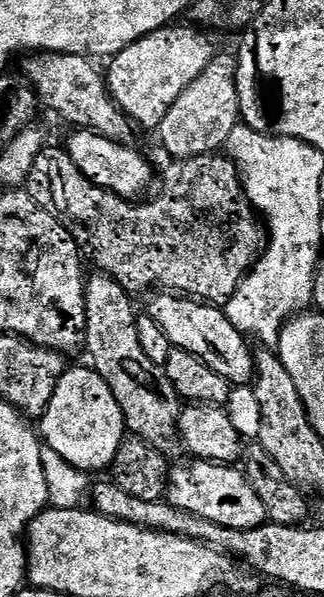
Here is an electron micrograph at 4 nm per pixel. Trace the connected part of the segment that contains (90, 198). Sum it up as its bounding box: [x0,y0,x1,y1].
[27,146,263,306]

